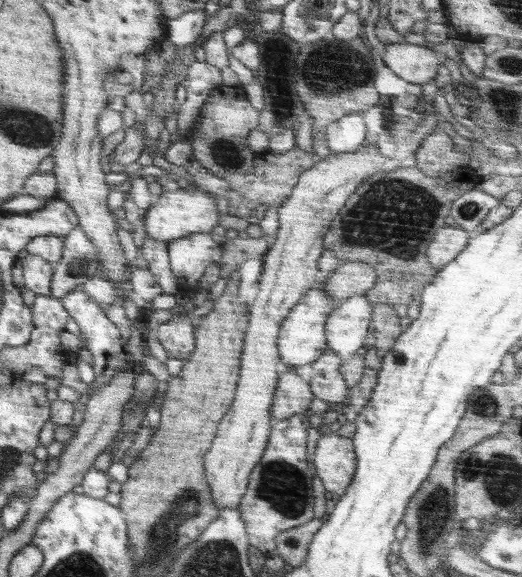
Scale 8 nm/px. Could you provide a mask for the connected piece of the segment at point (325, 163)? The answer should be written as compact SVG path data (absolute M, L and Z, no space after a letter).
M424 117L424 122L422 120L422 127L417 126L412 130L407 129L402 123L394 123L389 128L389 135L395 147L389 157L384 155L378 145L372 142L364 144L357 151L331 153L299 176L291 195L278 207L277 236L273 245L264 254L262 275L255 285L256 300L252 306L252 328L248 328L248 340L244 340L244 376L240 376L240 396L236 396L236 408L232 408L232 412L228 412L228 420L224 420L224 424L220 424L220 440L216 440L216 448L212 448L212 452L207 452L206 460L208 462L204 462L208 468L208 484L212 484L210 486L211 495L214 497L214 503L218 510L239 508L239 504L247 492L251 472L263 458L264 451L267 450L272 428L271 408L274 406L274 392L276 391L276 382L278 382L276 368L278 368L280 358L278 358L276 338L278 338L278 330L280 330L280 320L284 320L291 313L290 308L294 308L296 302L299 303L318 280L320 273L318 262L322 258L323 251L326 250L323 239L330 230L331 223L347 206L350 197L363 186L365 180L370 179L377 172L383 172L383 164L389 159L396 160L396 162L400 162L400 166L404 166L402 162L406 158L414 156L423 140L436 131L438 126L434 118L428 117Z

